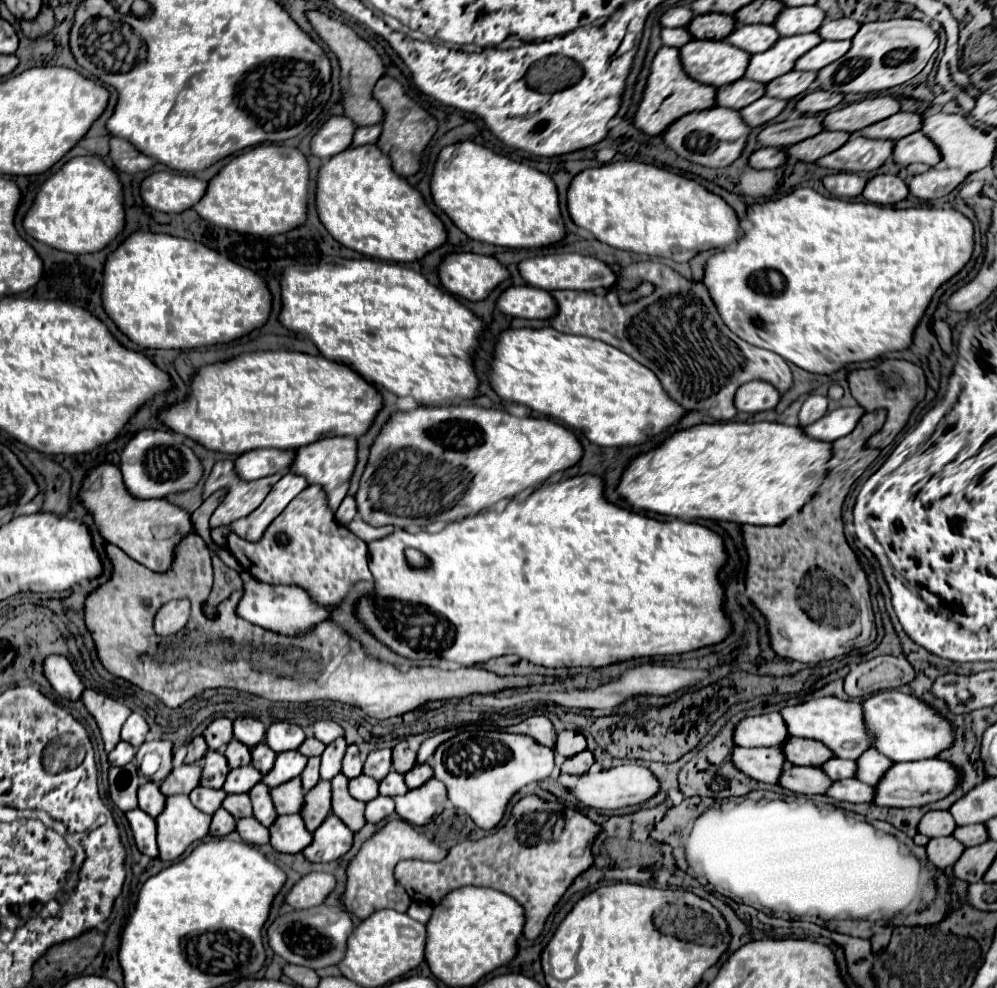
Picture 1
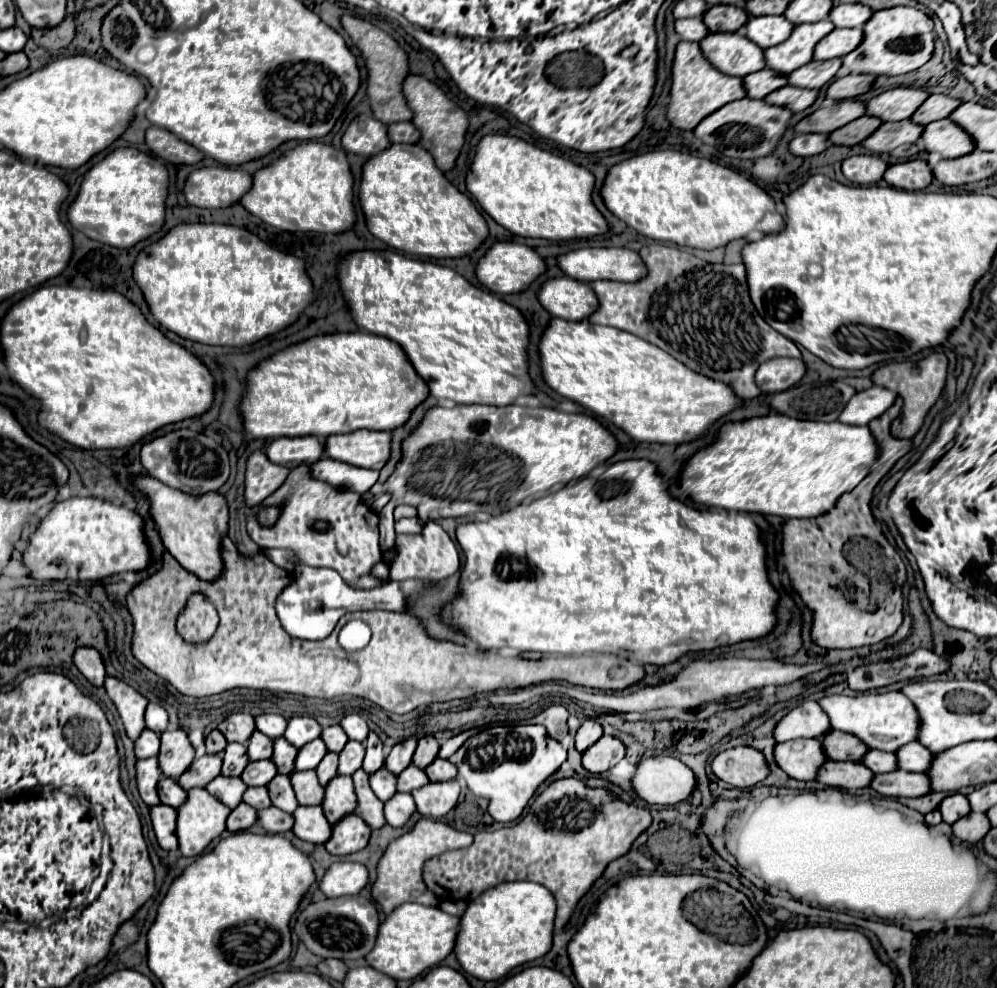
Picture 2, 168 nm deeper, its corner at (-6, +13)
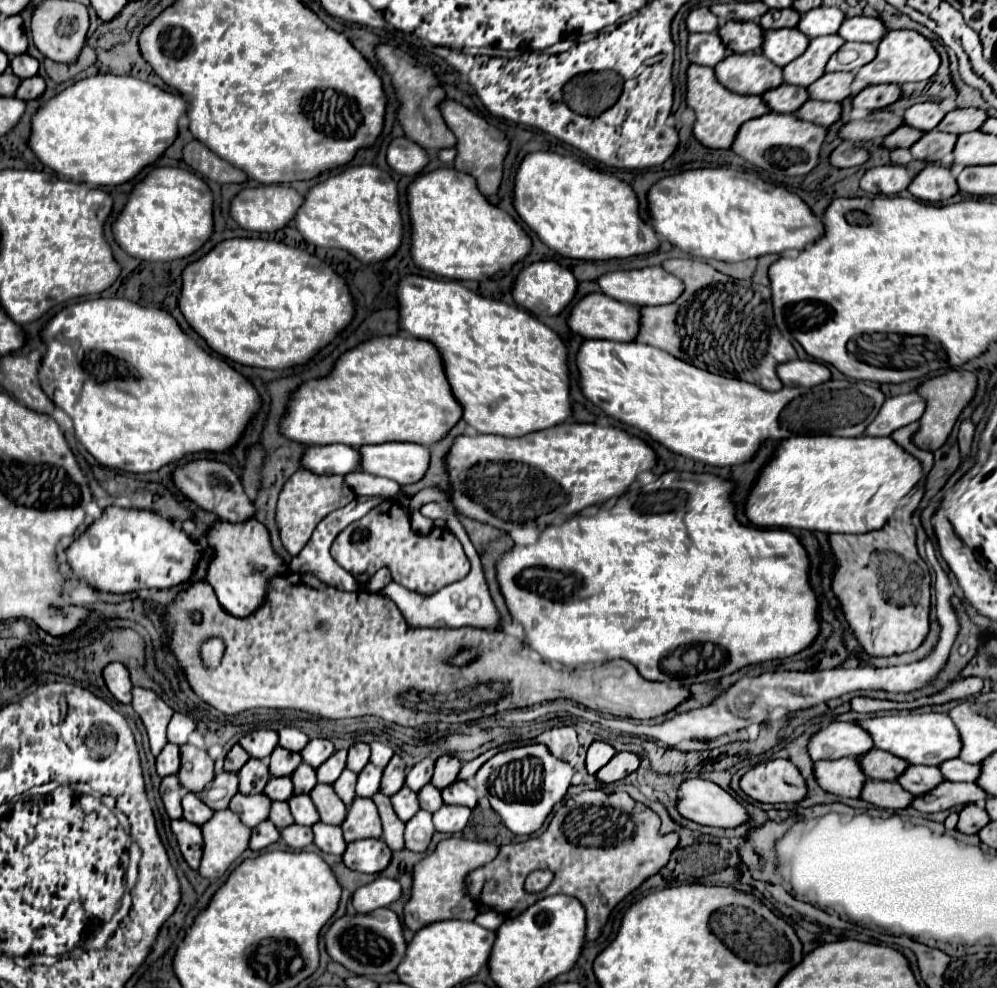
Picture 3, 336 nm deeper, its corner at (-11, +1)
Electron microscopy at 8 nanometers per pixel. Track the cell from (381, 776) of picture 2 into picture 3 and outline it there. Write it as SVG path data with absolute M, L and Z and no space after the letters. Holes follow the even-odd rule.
M403 788L403 792L395 794L391 798L391 802L393 802L397 816L403 822L409 822L411 816L415 816L415 812L419 812L419 796L417 796L417 792L411 792L409 788Z

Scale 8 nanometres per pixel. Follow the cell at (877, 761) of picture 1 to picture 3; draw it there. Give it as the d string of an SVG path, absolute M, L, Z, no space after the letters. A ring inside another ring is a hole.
M959 758L947 760L947 764L941 764L939 770L951 782L975 782L979 778L979 774L981 774L979 764L967 764L967 762L959 760Z

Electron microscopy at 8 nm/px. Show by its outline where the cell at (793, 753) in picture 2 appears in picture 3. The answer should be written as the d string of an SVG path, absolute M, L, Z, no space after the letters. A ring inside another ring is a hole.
M851 756L843 760L815 762L815 776L827 792L837 796L847 796L847 798L859 798L861 796L859 792L869 780L861 768L861 762Z

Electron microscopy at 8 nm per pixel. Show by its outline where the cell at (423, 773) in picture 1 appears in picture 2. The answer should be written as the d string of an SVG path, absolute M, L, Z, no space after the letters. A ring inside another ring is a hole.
M436 758L430 766L426 766L424 770L428 774L428 778L432 782L444 782L444 780L450 780L450 778L456 778L456 768L452 762L448 760L442 760L442 758Z

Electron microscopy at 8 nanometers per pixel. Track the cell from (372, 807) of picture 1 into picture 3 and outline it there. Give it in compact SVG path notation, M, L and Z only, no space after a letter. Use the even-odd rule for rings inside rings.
M419 810L407 824L405 824L405 844L413 852L425 852L429 842L435 834L435 826L431 814L427 810Z

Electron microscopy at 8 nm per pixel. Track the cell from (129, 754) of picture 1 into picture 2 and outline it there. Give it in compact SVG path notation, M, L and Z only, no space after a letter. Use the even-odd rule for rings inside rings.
M142 730L142 734L134 740L134 754L136 758L150 758L158 754L158 734L152 730Z

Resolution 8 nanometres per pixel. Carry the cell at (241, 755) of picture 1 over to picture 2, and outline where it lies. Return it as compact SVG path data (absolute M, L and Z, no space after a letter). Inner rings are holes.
M254 732L248 740L248 758L250 760L264 760L270 758L272 752L272 740L268 736L262 736L262 732Z

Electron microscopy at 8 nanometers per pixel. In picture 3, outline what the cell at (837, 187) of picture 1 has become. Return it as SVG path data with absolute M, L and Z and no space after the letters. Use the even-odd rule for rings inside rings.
M881 166L871 168L861 180L861 188L873 196L895 196L909 188L915 174L907 170L907 166Z

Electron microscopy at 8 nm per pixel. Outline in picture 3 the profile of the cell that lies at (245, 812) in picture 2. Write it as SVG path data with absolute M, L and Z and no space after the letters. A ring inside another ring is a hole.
M267 820L265 824L259 824L259 828L253 828L253 836L251 836L249 848L255 850L255 852L259 852L259 850L271 846L273 842L277 842L279 836L281 836L279 828L275 828L275 826Z

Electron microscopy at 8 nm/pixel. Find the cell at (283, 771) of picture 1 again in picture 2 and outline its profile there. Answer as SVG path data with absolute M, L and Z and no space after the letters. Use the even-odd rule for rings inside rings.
M312 740L312 742L304 744L298 750L298 756L294 760L294 770L310 770L310 768L316 768L326 752L328 750L322 744L322 740Z

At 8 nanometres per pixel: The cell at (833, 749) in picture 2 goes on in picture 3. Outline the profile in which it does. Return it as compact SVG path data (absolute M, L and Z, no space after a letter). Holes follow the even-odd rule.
M873 750L861 758L861 766L863 772L873 780L897 780L907 770L909 762L885 750Z

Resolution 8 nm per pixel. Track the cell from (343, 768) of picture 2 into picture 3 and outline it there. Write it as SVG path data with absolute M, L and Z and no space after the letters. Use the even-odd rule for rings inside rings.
M367 764L367 768L363 768L363 772L359 774L357 796L373 798L379 792L379 788L381 788L381 776L383 776L383 768Z

